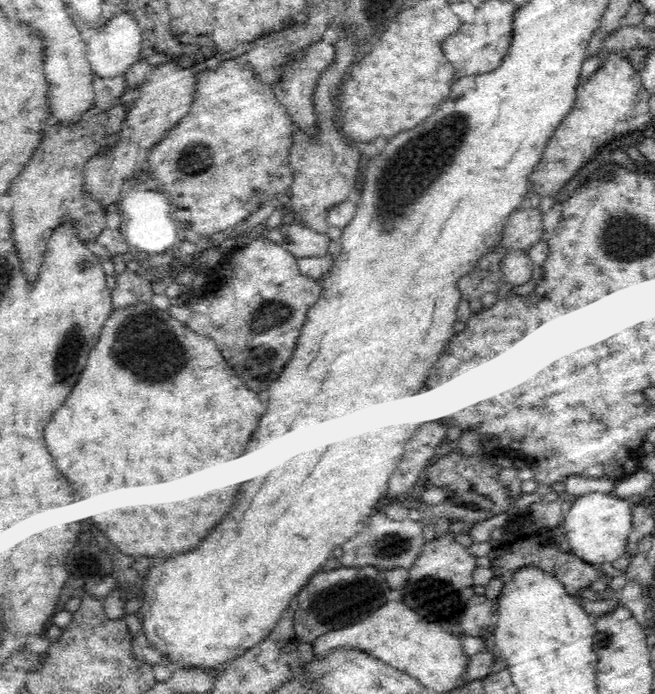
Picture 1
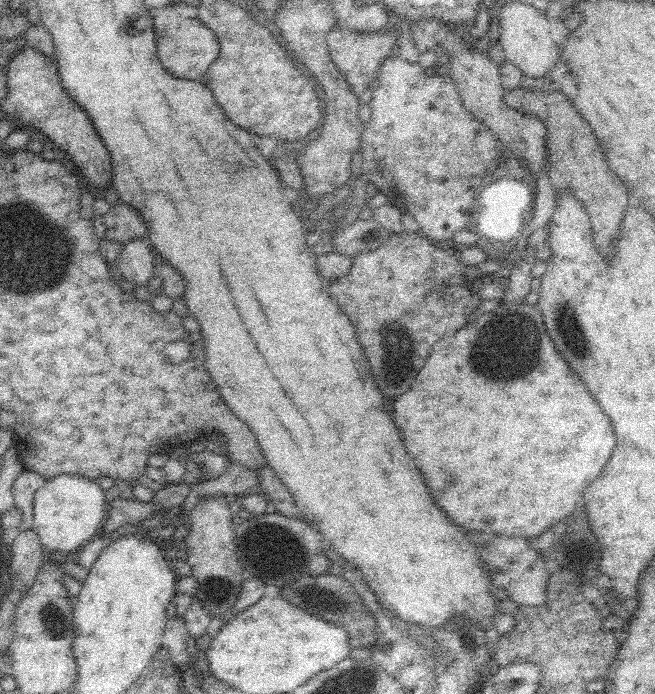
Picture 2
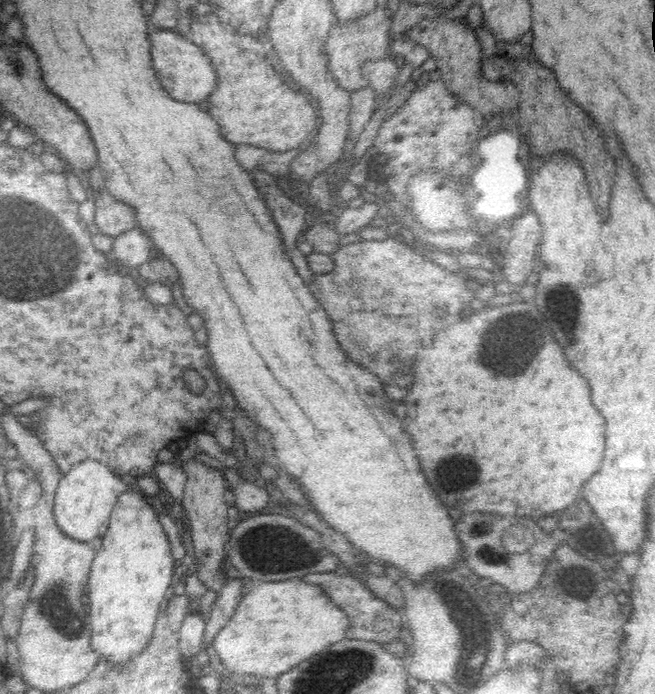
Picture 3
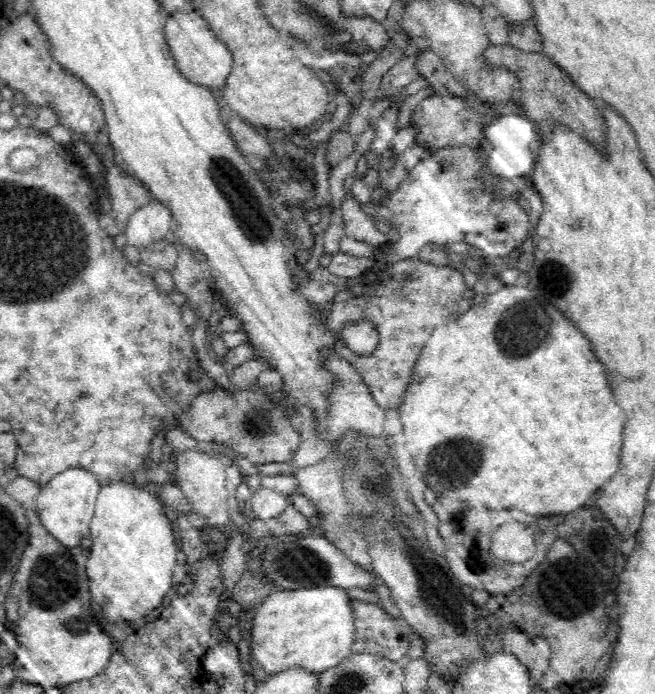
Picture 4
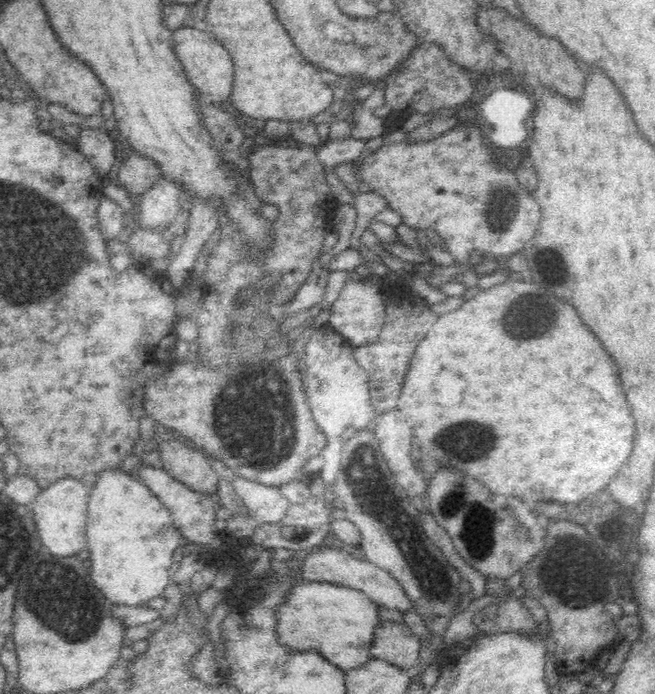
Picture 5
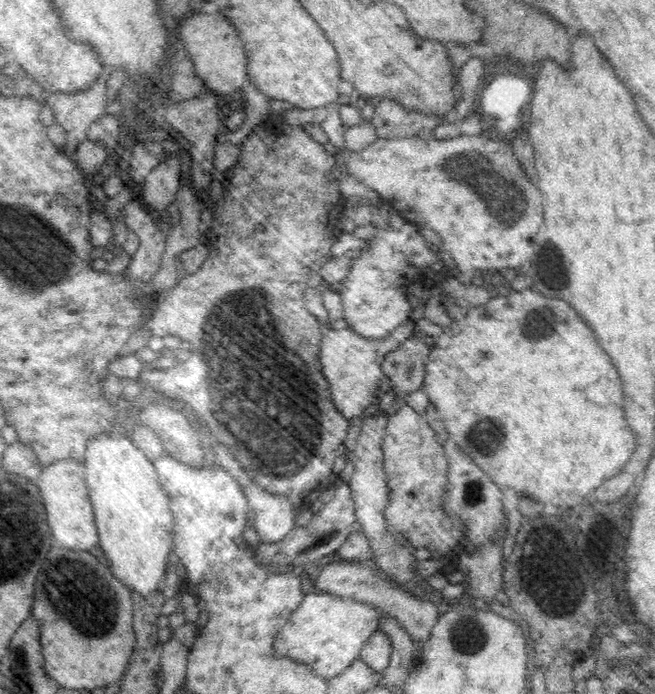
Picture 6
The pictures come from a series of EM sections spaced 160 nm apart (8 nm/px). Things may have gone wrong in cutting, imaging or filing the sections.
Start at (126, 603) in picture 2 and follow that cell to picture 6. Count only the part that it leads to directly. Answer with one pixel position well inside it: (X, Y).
(133, 517)

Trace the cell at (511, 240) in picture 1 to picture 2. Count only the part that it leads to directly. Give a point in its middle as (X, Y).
(123, 223)

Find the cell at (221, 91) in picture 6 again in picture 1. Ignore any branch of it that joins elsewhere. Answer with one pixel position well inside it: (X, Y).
(478, 46)

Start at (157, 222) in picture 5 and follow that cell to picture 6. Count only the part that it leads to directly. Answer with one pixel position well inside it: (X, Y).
(161, 188)

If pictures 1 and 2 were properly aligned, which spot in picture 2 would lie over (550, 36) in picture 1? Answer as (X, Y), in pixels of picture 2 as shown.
(102, 42)

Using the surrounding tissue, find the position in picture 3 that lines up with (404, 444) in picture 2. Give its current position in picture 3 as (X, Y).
(413, 445)

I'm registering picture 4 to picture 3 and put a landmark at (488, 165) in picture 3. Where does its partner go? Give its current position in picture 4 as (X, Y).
(498, 166)

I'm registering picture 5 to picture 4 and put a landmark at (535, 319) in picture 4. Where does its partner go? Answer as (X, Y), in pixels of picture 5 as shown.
(532, 316)

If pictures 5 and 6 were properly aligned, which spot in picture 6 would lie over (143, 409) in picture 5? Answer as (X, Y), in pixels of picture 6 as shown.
(144, 400)

